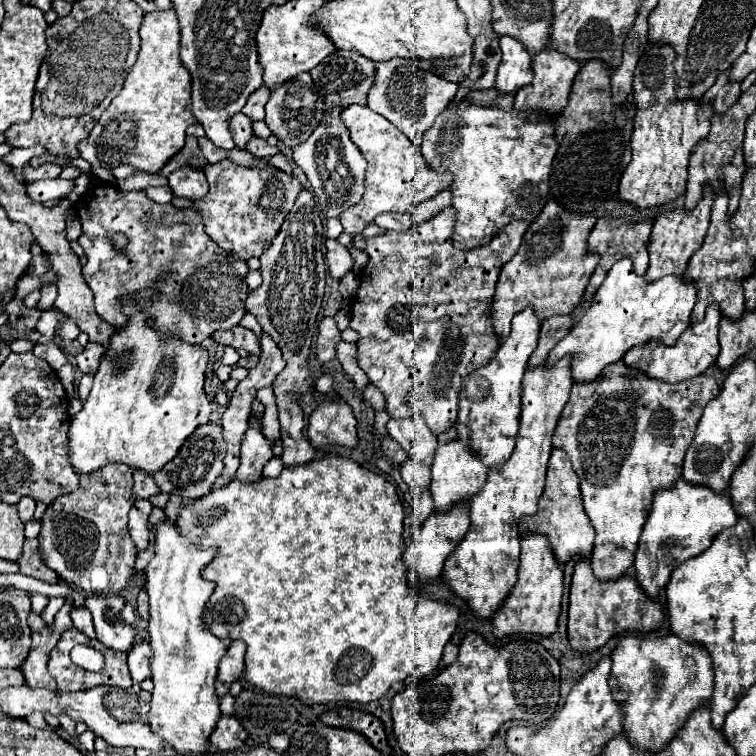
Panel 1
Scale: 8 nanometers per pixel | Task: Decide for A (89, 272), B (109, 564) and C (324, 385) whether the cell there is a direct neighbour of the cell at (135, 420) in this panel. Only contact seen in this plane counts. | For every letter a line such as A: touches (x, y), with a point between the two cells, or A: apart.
A: touches (154, 325)
B: touches (106, 465)
C: apart

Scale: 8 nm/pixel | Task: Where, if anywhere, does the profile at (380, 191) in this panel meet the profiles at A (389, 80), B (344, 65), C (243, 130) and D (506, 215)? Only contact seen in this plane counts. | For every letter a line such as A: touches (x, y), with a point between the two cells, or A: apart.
A: touches (393, 125)
B: touches (355, 103)
C: apart
D: touches (434, 168)

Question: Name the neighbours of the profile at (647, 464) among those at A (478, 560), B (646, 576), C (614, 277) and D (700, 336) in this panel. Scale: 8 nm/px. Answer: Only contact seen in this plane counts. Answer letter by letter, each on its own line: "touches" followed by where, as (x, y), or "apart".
A: touches (560, 415)
B: touches (648, 514)
C: touches (598, 374)
D: touches (656, 379)

